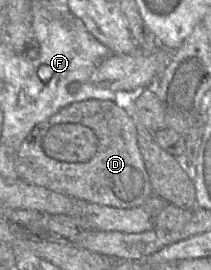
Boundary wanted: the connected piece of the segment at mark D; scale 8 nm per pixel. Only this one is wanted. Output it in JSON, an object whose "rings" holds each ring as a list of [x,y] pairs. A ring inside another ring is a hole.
{"rings":[[[85,100],[64,107],[37,124],[16,152],[17,176],[30,184],[114,208],[134,208],[153,194],[138,145],[136,126],[128,113],[110,100]]]}

